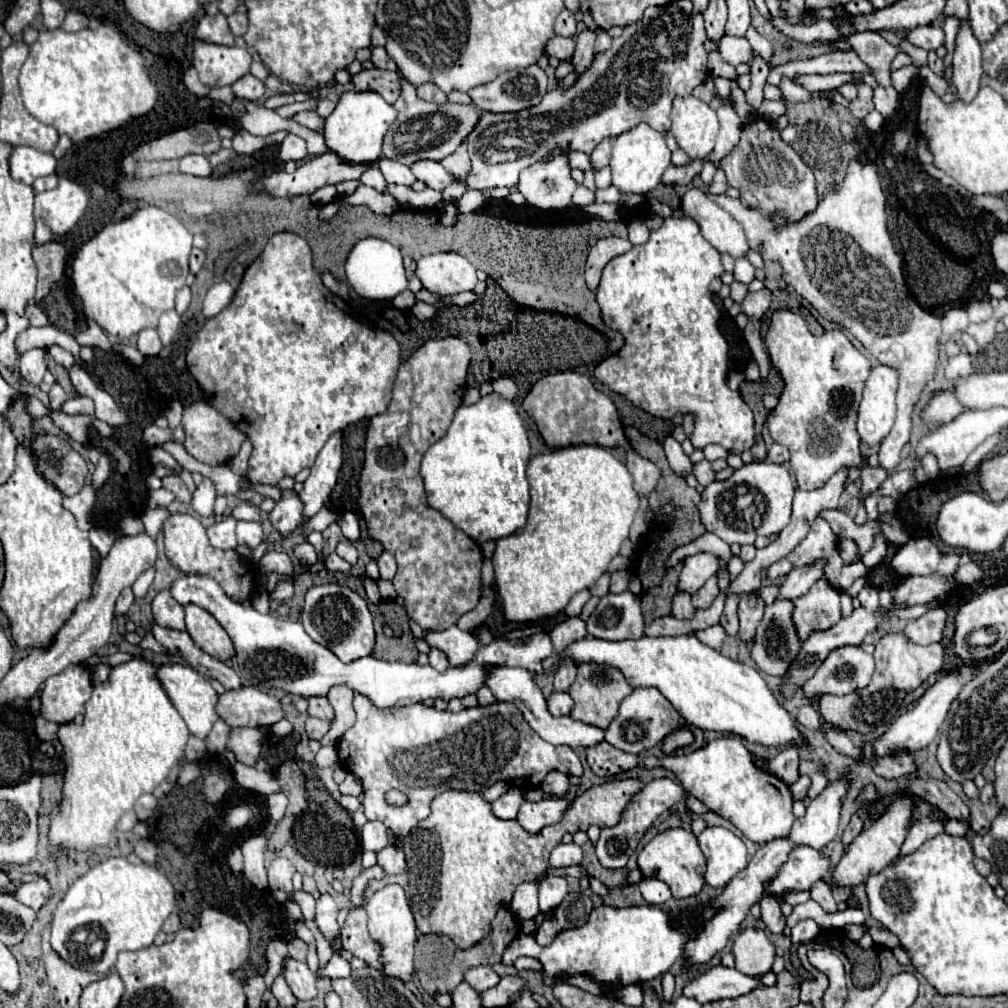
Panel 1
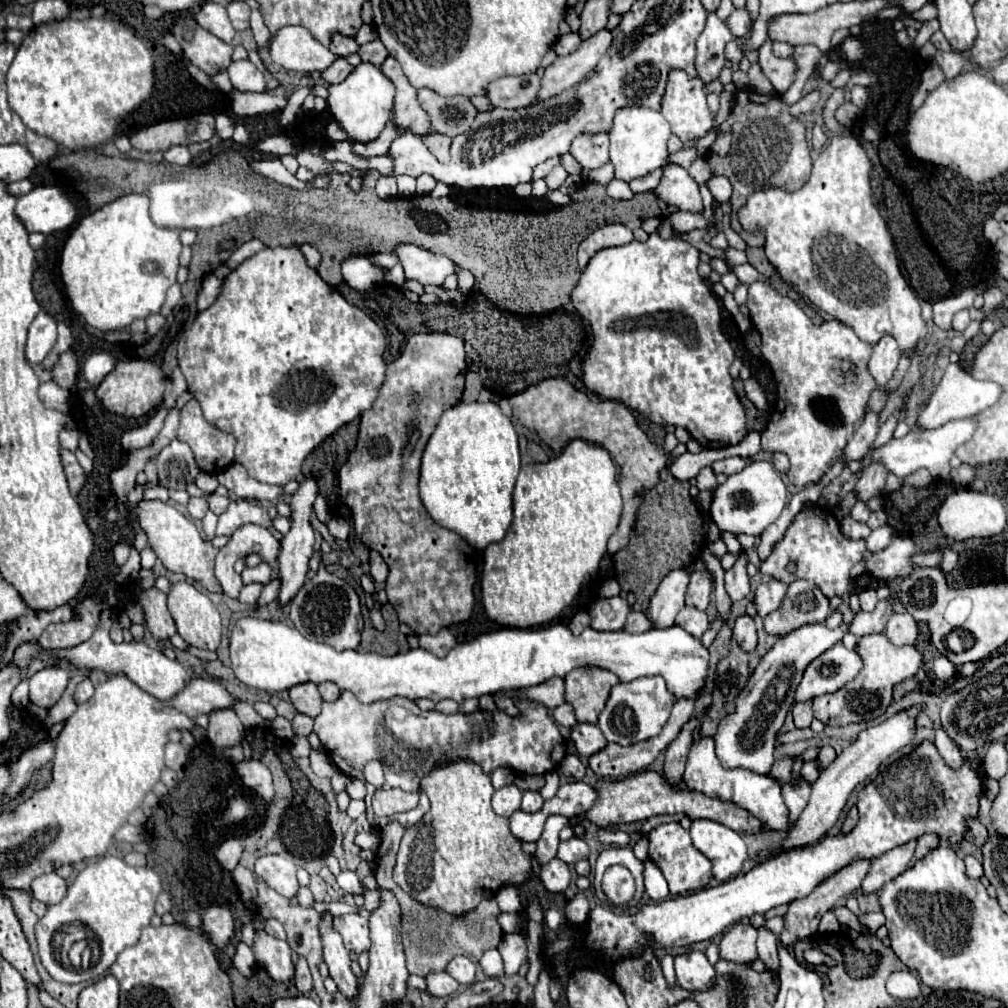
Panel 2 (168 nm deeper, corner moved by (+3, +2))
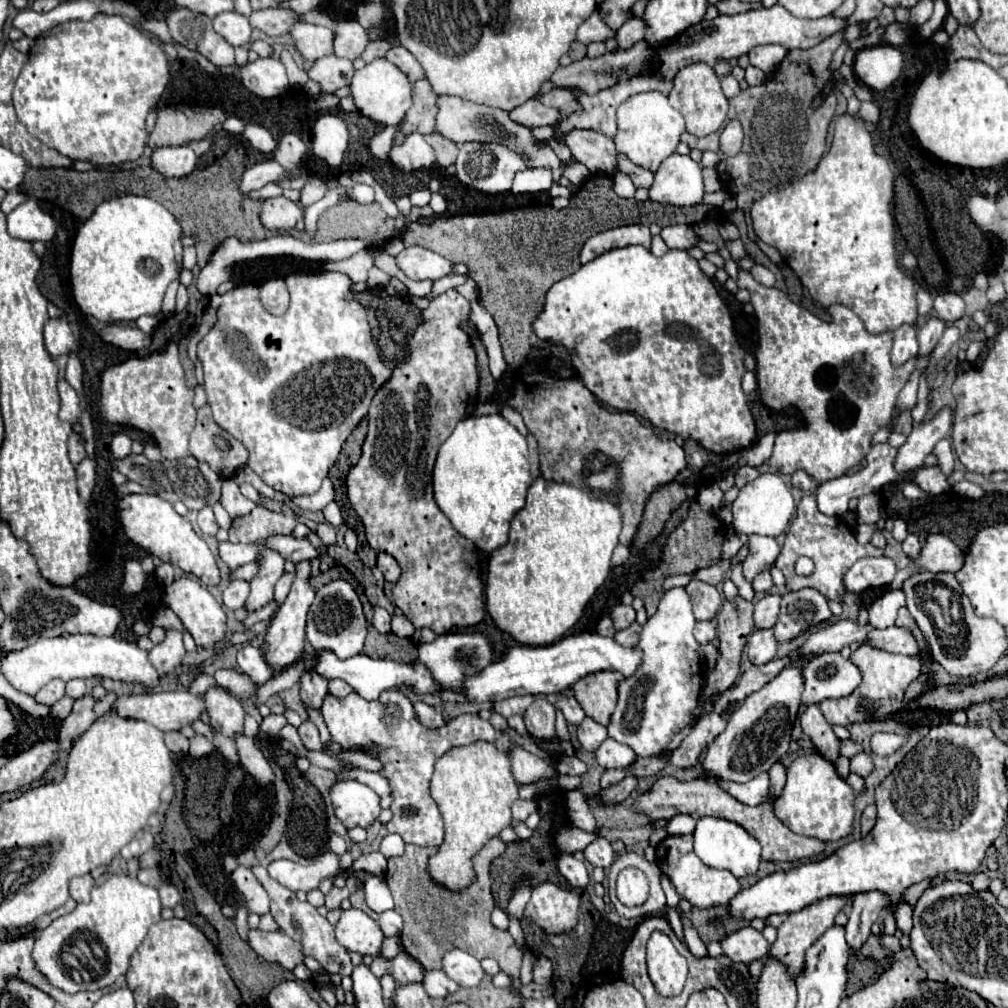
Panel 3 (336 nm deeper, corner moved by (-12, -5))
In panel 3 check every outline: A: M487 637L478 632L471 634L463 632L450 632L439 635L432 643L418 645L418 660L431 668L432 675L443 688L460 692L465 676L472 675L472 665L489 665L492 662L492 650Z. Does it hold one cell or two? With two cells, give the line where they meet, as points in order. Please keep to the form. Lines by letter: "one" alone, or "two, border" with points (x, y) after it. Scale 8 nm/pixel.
A: one

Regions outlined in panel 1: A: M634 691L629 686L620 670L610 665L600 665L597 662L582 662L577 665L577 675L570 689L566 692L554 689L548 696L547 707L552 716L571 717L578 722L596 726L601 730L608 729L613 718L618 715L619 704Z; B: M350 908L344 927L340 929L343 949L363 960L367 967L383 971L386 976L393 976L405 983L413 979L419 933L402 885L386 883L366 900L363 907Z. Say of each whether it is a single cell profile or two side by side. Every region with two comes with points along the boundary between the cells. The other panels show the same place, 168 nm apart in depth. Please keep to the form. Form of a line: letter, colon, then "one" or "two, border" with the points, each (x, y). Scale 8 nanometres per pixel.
A: two, border (567, 690), (573, 701), (569, 715)
B: two, border (363, 906), (367, 914), (368, 933), (380, 947), (380, 961), (383, 965), (383, 970)

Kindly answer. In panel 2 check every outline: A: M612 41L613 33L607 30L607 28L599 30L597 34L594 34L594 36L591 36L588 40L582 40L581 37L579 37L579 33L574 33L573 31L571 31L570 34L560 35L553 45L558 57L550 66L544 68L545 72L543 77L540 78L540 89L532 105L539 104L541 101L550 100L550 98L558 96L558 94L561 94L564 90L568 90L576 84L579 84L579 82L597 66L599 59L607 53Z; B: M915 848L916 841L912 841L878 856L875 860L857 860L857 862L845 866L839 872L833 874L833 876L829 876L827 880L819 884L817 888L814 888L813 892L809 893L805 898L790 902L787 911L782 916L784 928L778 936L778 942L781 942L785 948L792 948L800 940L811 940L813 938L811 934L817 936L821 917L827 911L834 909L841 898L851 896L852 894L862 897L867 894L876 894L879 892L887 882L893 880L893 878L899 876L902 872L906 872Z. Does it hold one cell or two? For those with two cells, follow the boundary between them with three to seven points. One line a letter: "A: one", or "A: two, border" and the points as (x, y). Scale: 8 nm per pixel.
A: two, border (584, 40), (573, 51), (558, 56)
B: two, border (871, 861), (868, 870), (856, 888), (856, 893)

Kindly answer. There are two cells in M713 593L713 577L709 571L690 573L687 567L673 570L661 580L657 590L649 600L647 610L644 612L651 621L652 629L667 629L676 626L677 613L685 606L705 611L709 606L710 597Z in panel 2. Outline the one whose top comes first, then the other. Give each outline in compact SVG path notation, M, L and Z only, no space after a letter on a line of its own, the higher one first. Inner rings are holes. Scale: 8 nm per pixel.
M687 567L673 570L661 580L644 612L651 621L652 629L676 626L677 613L685 607L684 599L691 573Z
M709 571L691 573L684 603L686 606L705 611L713 593L713 577Z

